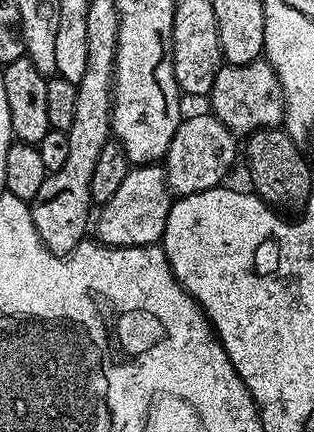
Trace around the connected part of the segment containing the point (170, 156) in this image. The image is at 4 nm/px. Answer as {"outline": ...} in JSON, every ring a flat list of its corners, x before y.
{"outline":[[206,113,206,115,193,115,182,118,181,124,175,129,175,137,171,137,171,145,167,149,163,160,165,176,170,192,174,196,180,197,191,193,203,193,203,189,220,187,226,182,225,174,233,167,233,162,239,159,239,139,233,132,219,121,216,115]]}

